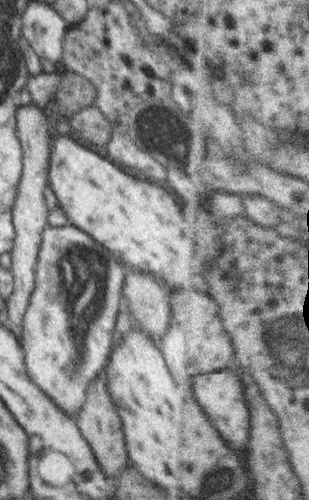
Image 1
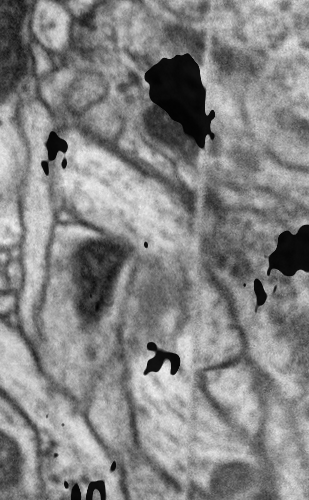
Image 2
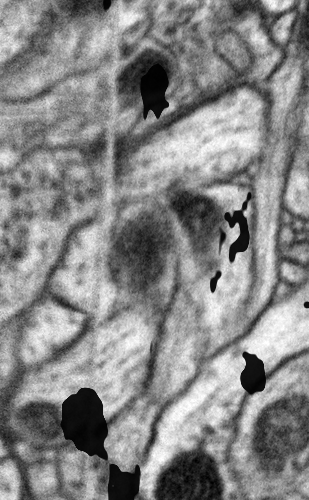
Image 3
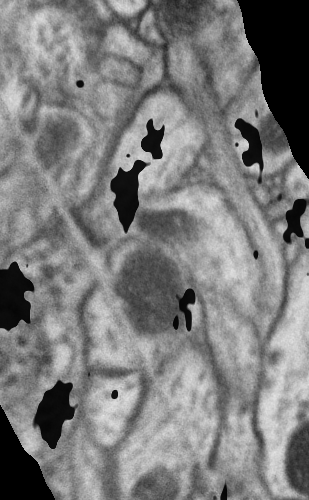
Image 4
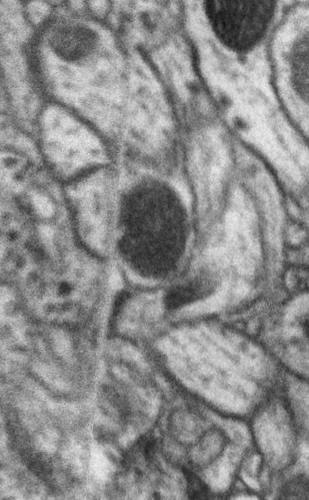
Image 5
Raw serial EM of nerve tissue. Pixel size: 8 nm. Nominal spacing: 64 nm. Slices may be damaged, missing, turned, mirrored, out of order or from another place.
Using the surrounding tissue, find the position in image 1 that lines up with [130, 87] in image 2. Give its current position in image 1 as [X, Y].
[122, 92]

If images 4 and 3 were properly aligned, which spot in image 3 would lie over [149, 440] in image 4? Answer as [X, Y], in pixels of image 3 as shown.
[58, 377]

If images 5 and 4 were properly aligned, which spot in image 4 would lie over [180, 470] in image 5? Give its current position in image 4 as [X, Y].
[85, 59]

